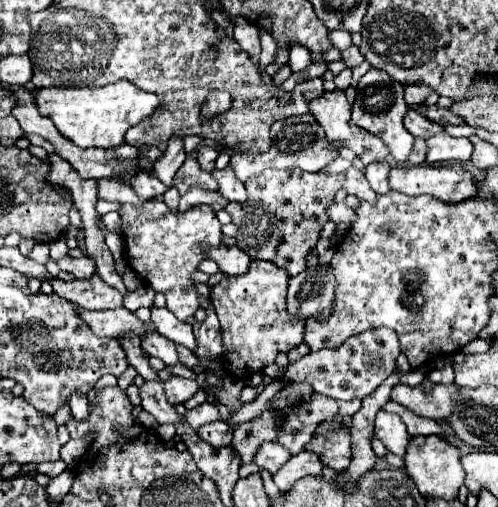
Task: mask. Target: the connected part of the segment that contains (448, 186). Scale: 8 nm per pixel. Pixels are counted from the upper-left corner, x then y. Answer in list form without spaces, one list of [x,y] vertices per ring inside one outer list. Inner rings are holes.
[[[411,166],[411,168],[391,168],[389,172],[391,190],[421,196],[429,194],[445,204],[463,202],[477,194],[473,176],[463,166]]]

